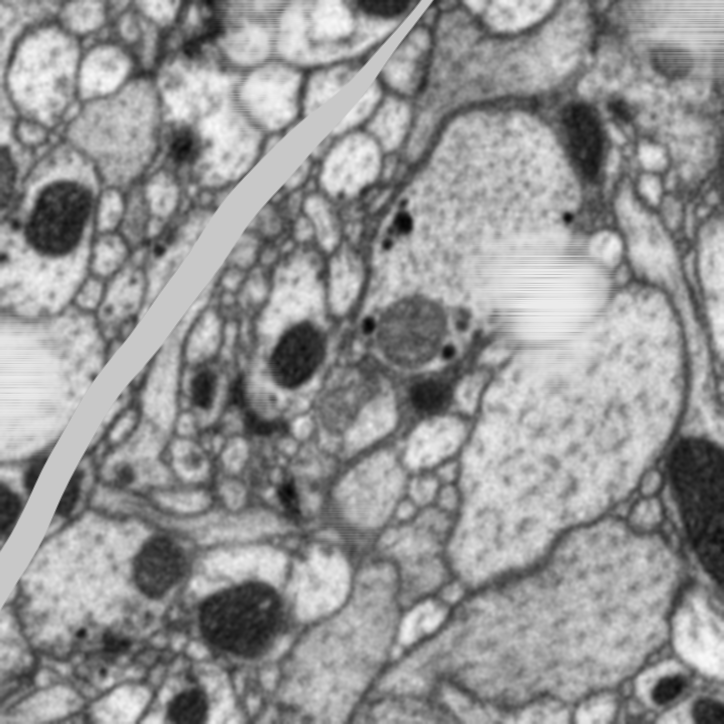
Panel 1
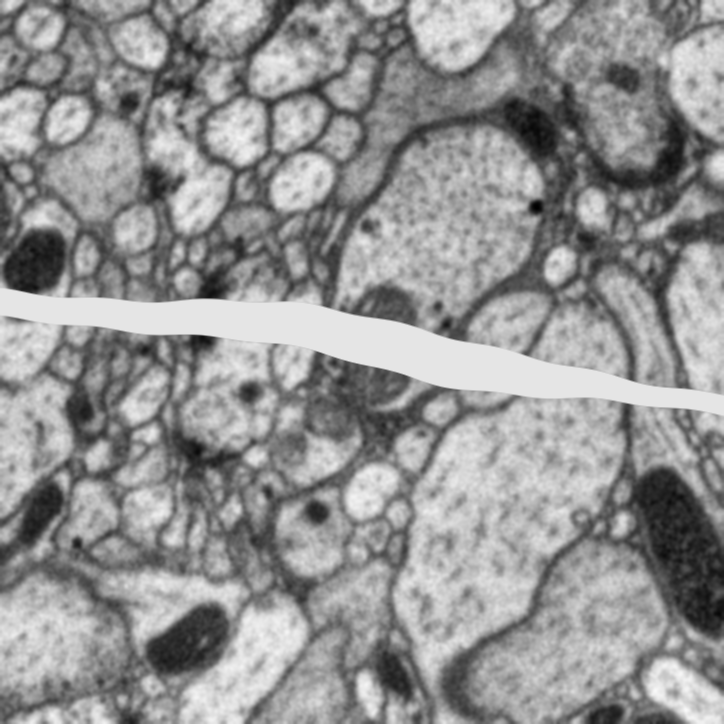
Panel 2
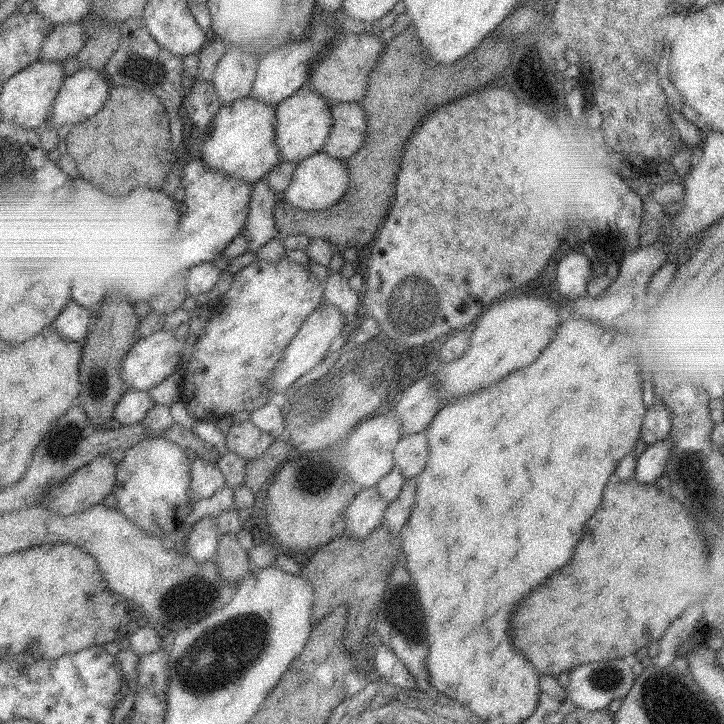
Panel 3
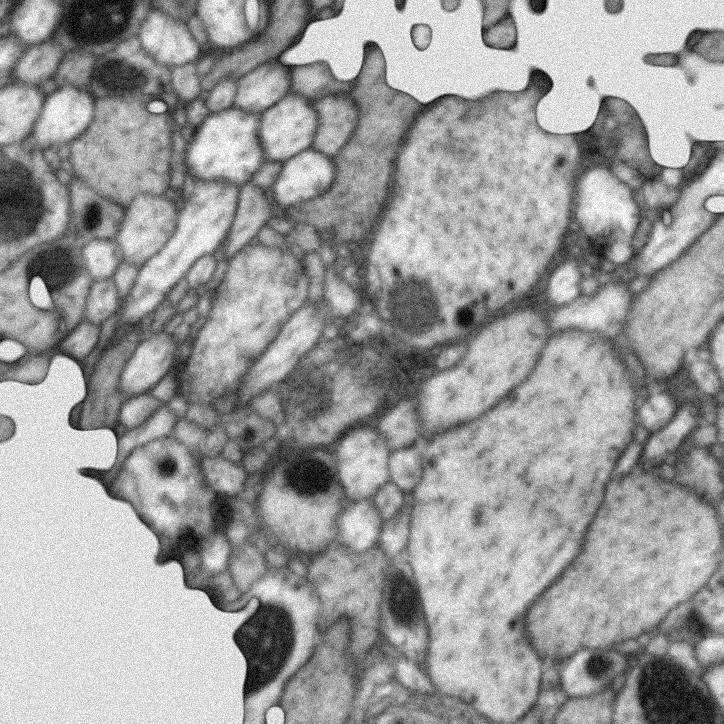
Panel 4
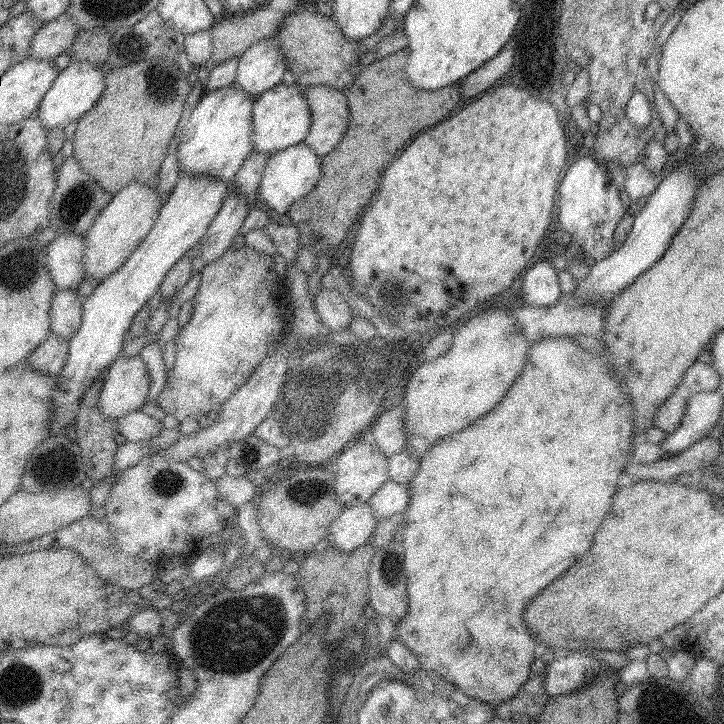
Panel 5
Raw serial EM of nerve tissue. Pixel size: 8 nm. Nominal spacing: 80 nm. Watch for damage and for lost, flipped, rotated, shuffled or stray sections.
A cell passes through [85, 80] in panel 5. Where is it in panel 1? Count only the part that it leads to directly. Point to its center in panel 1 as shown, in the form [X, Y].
[103, 68]

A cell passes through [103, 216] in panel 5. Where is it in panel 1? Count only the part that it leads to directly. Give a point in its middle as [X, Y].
[161, 194]

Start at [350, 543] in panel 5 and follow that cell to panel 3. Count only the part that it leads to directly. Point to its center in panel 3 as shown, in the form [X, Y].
[365, 512]

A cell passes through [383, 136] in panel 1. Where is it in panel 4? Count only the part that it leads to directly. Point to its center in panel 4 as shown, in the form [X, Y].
[337, 113]

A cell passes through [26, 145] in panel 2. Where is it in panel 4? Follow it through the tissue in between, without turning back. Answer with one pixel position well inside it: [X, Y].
[11, 114]

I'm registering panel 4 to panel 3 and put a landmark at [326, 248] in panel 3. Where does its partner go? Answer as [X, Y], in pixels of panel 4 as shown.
[320, 232]

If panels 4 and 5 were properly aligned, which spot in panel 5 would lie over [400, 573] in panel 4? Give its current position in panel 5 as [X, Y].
[395, 556]

